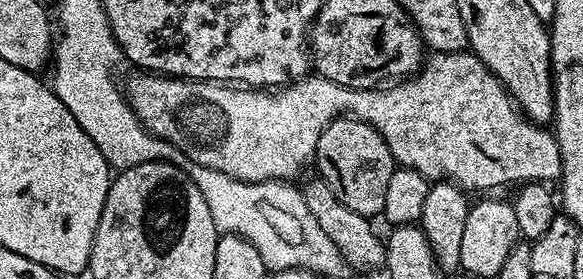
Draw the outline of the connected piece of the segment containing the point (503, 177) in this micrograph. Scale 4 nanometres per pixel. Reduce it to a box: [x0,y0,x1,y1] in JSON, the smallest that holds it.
[319,50,563,193]

